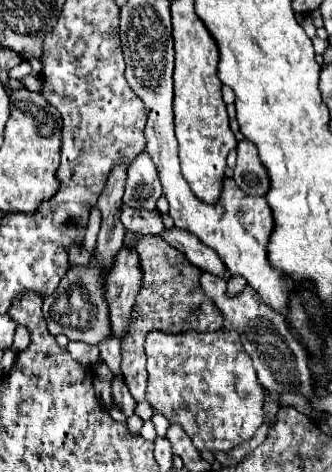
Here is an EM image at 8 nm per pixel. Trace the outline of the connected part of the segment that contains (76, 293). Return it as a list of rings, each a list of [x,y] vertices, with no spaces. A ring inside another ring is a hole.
[[[118,162],[106,182],[106,188],[102,190],[98,198],[98,208],[102,210],[102,228],[98,232],[98,242],[94,248],[94,254],[88,264],[84,266],[70,266],[64,278],[60,280],[58,288],[44,298],[42,314],[46,318],[48,330],[52,334],[66,334],[70,340],[82,340],[86,344],[98,346],[100,342],[108,340],[112,336],[110,328],[110,314],[108,314],[108,300],[106,300],[106,278],[112,270],[112,262],[116,260],[116,254],[124,246],[124,234],[126,228],[120,222],[120,206],[122,206],[122,194],[124,194],[124,182],[126,182],[126,164]]]

